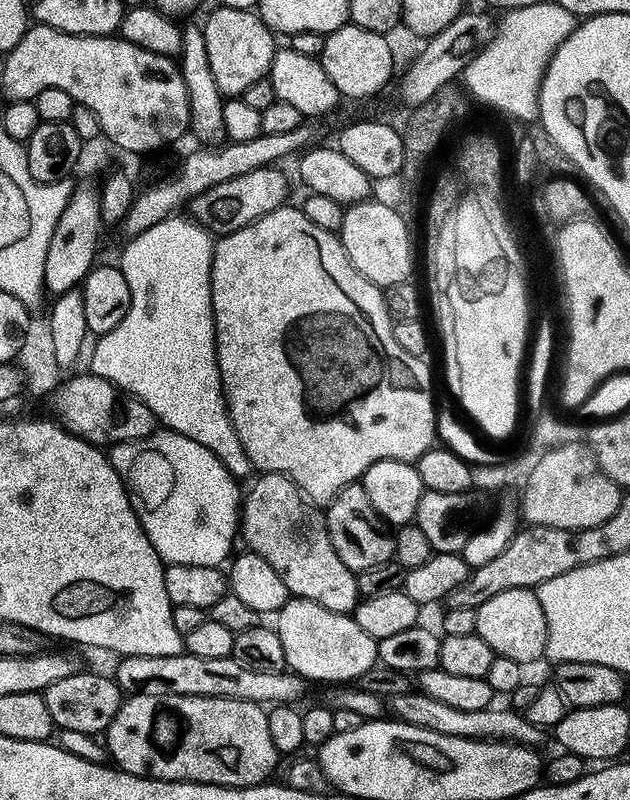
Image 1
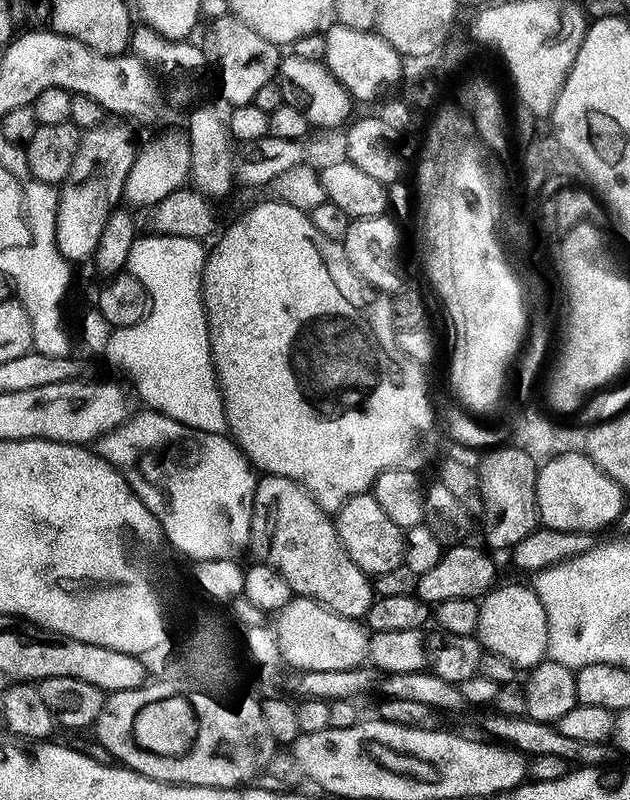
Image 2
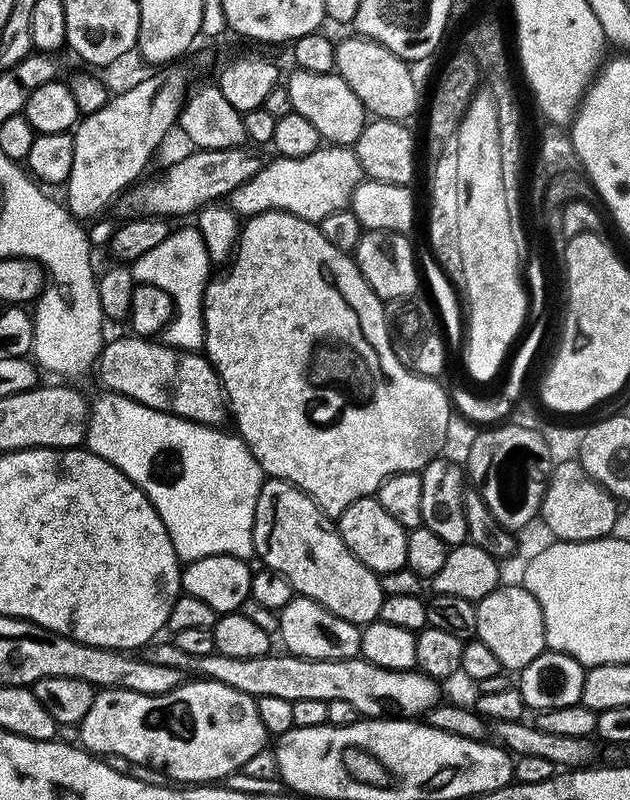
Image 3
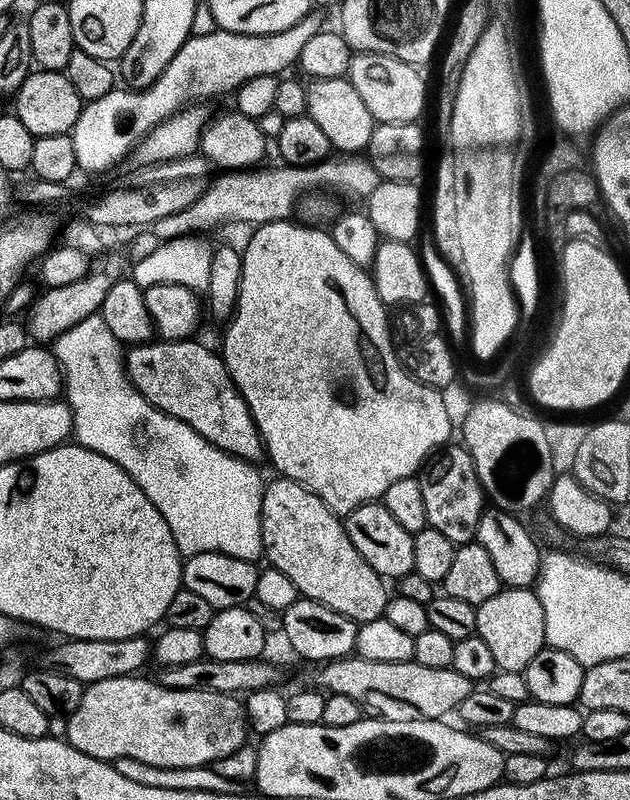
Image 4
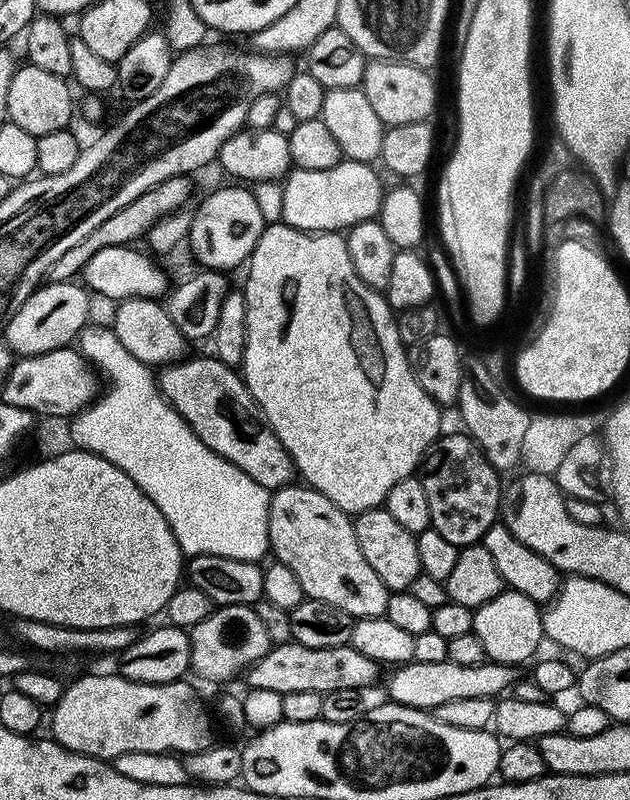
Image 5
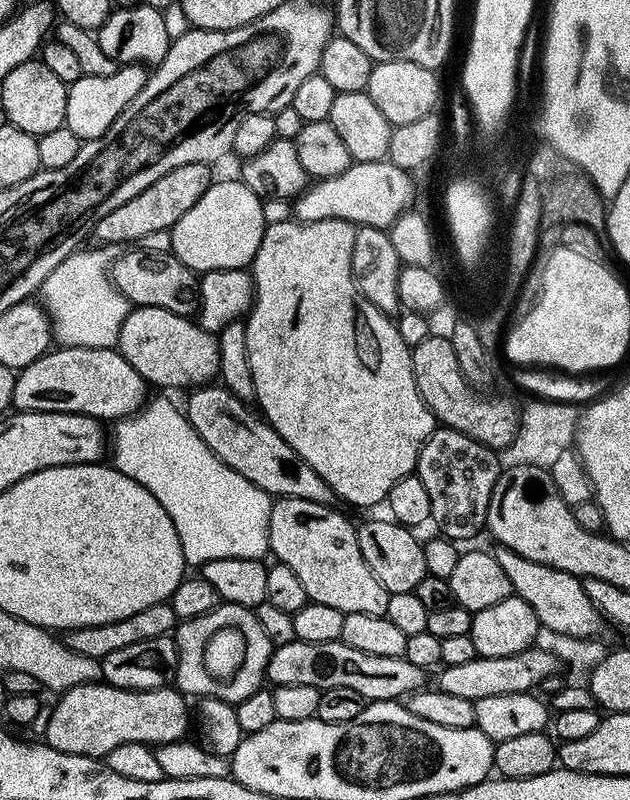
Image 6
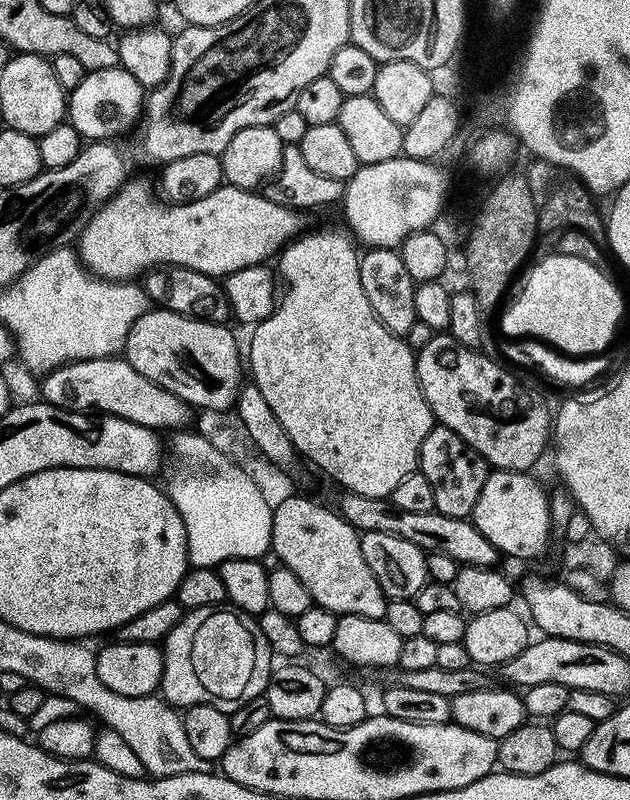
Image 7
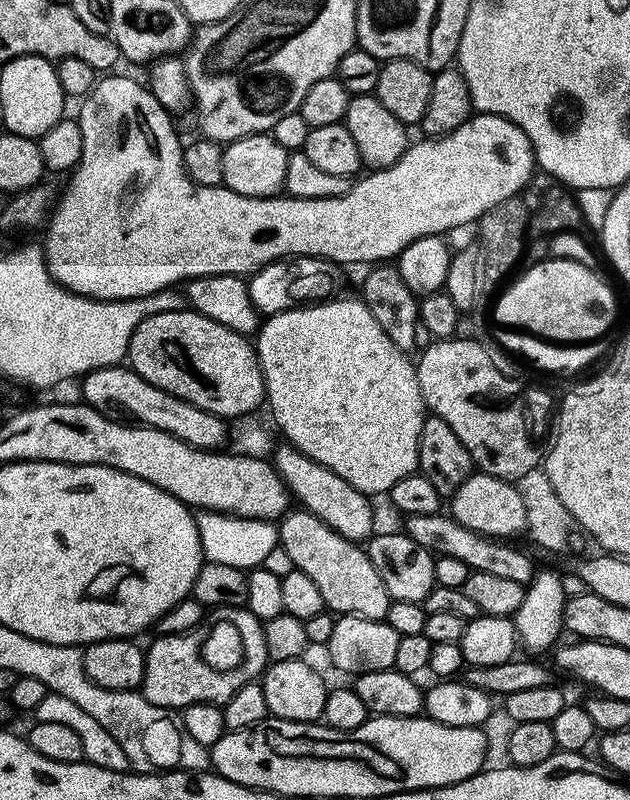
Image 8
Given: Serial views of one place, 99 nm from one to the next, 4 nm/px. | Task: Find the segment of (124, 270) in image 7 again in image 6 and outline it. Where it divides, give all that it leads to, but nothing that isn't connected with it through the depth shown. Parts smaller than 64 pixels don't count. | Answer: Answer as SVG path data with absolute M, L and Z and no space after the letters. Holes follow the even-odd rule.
M239 178L217 179L170 229L170 251L197 274L227 268L247 269L258 254L266 223L264 205Z

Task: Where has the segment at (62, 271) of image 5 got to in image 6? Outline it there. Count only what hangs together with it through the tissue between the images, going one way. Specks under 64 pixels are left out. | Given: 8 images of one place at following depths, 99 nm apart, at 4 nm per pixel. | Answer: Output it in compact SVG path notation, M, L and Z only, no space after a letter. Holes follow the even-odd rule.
M187 163L185 166L175 167L129 202L111 211L106 218L100 219L95 226L94 236L97 236L100 239L97 241L101 243L111 244L110 242L140 240L162 230L169 231L214 182L212 171L213 169L204 163Z

